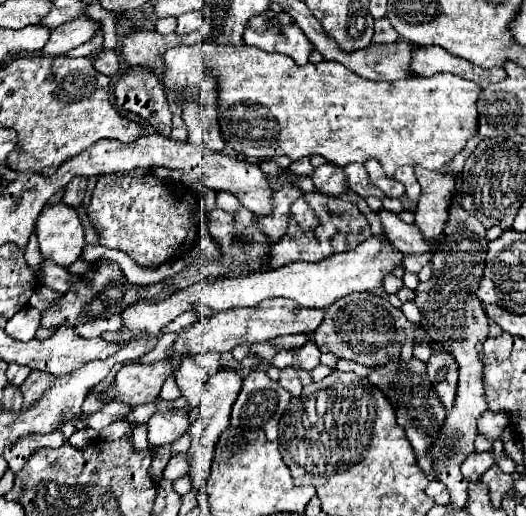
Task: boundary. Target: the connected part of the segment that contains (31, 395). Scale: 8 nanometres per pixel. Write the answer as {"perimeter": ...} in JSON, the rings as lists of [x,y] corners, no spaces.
{"perimeter":[[[32,371],[30,377],[26,379],[26,383],[20,385],[20,391],[24,397],[22,409],[26,411],[28,407],[32,407],[52,385],[54,385],[54,375],[42,373],[42,371]]]}

